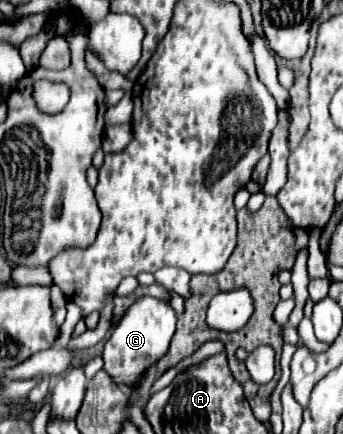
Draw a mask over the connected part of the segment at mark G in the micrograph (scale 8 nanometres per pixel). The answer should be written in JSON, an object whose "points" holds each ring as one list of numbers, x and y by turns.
{"points":[[143,296,135,304,129,306,129,310,123,314,119,324,113,328,111,338,107,340,105,350,103,350,105,372,111,376,111,380,117,386,125,388,131,404,143,402,141,394,137,394,137,386,141,378,145,376,147,368,151,368,157,360,161,360,167,354,171,336,175,332,175,322,177,322,177,316,169,304,157,298]]}

